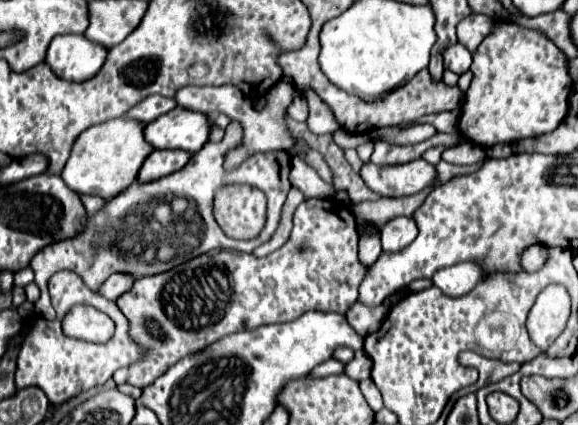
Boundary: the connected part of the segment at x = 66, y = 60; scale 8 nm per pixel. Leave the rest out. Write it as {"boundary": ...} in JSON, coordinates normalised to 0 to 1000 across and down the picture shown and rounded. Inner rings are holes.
{"boundary":[[[109,80],[88,94],[78,146],[102,184],[123,193],[147,193],[175,165],[182,136],[182,108],[151,94],[144,80]]]}

